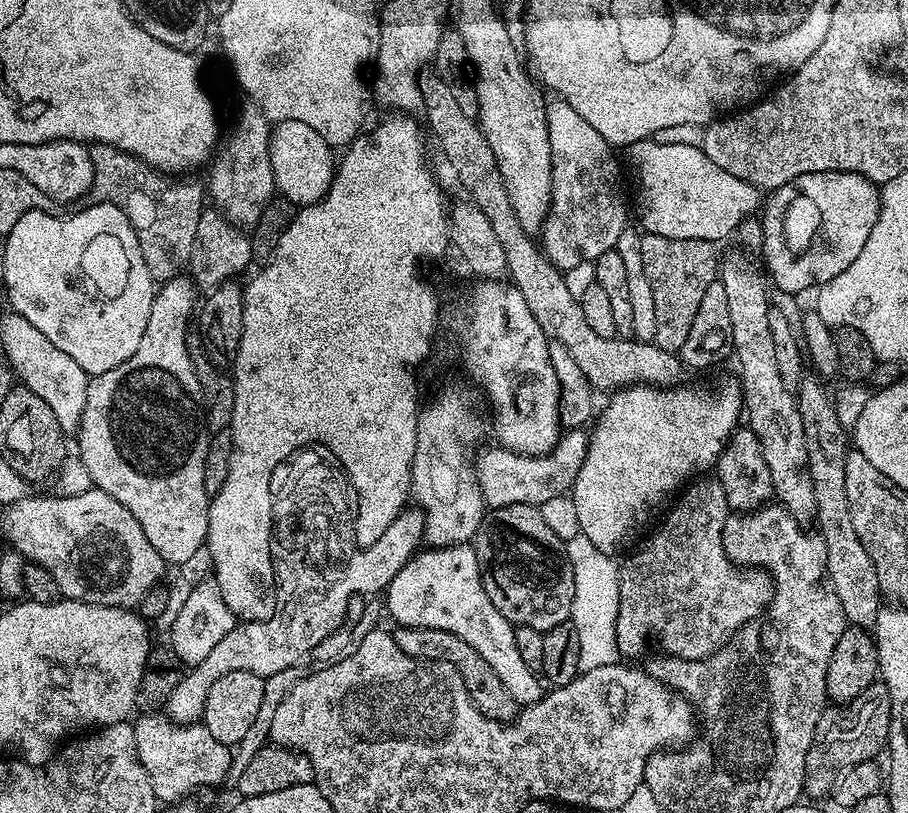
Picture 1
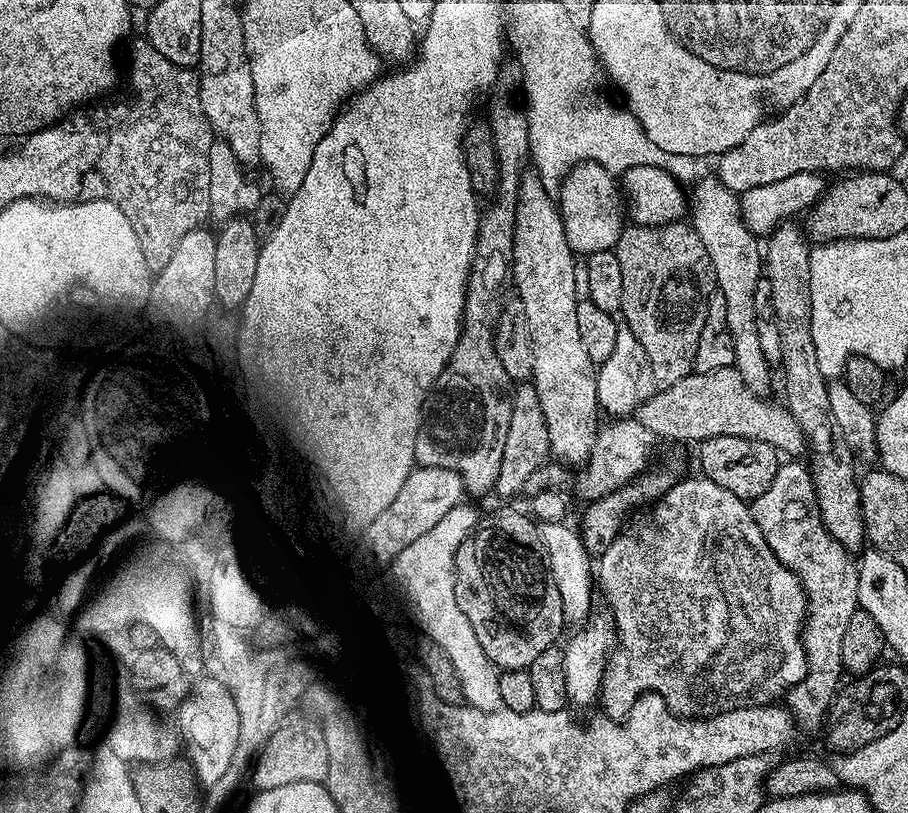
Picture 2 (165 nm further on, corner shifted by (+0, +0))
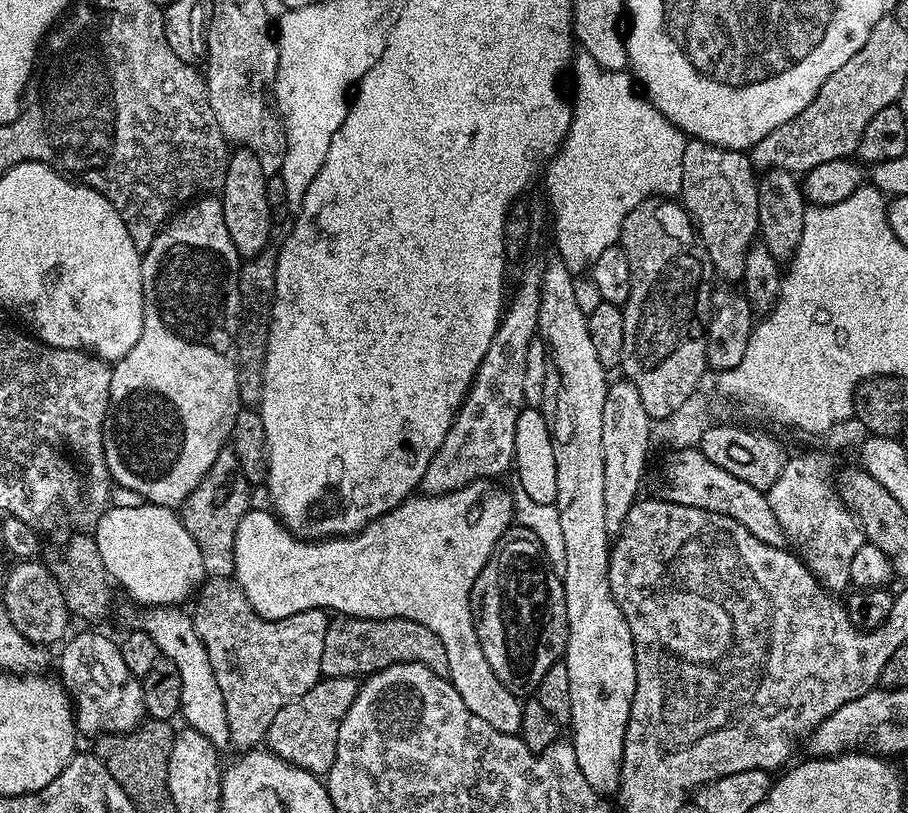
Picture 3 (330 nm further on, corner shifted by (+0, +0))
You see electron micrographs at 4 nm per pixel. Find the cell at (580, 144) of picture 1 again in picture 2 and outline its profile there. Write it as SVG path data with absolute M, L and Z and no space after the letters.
M582 160L572 165L558 191L560 213L572 251L591 254L607 248L615 249L618 238L626 227L626 201L617 177L597 160Z

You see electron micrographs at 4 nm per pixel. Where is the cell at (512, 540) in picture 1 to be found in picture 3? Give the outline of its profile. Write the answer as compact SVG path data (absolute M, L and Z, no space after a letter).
M509 527L490 554L486 566L482 566L472 587L472 619L476 622L478 642L482 646L482 654L486 654L486 662L490 662L490 670L494 670L498 682L502 682L506 690L516 693L517 697L535 693L546 670L561 663L568 645L564 581L557 569L549 564L540 541L528 528Z

